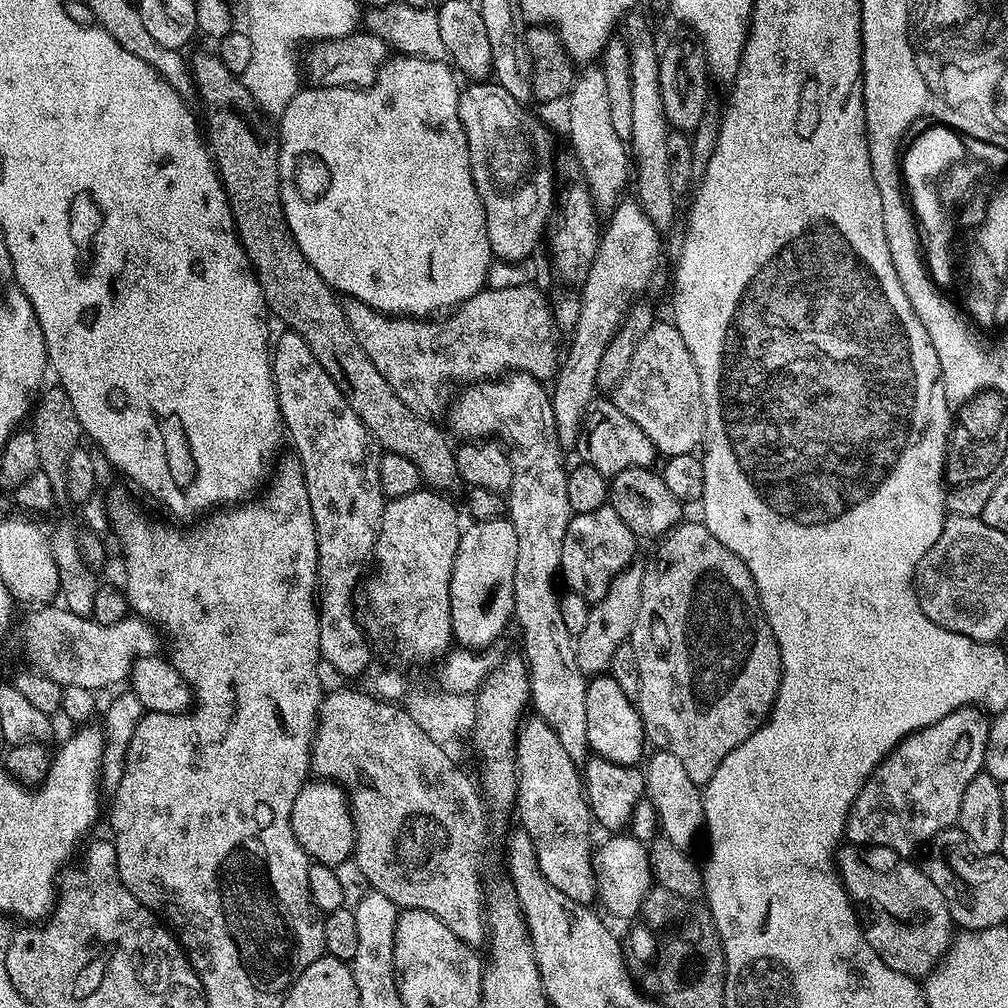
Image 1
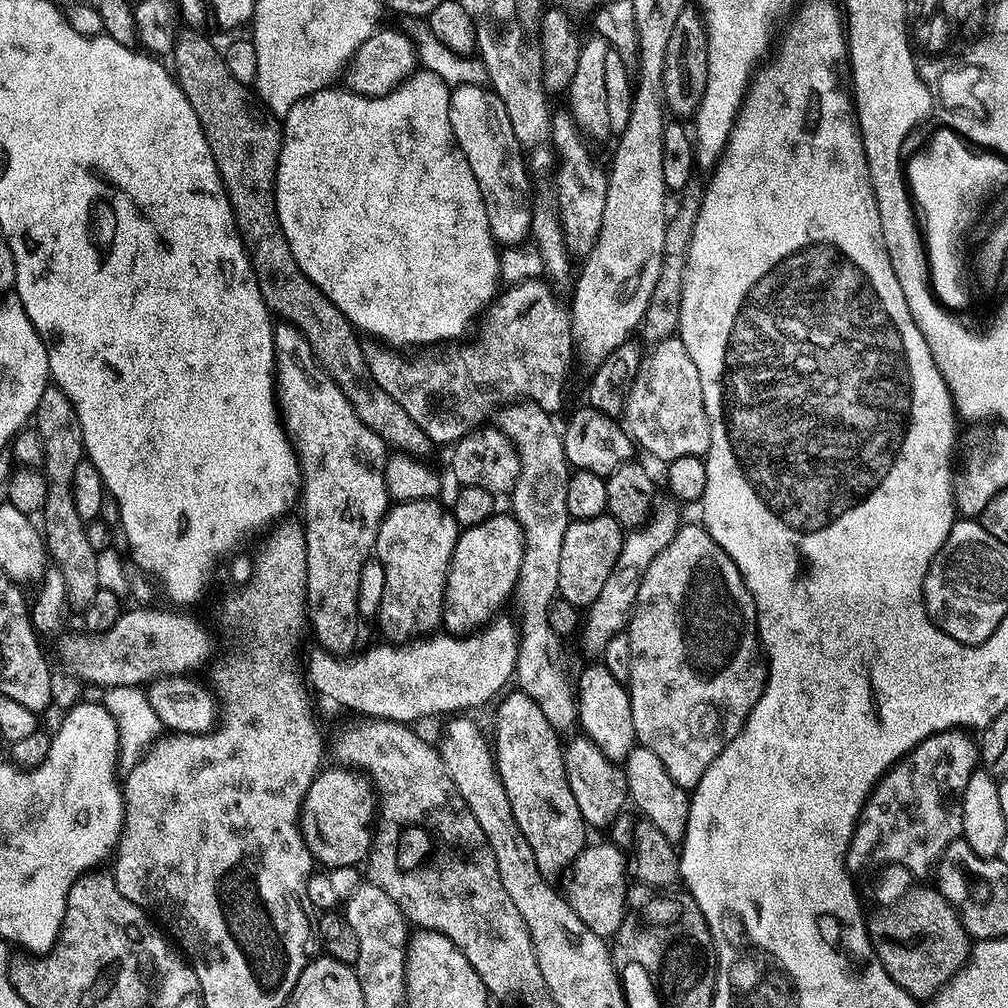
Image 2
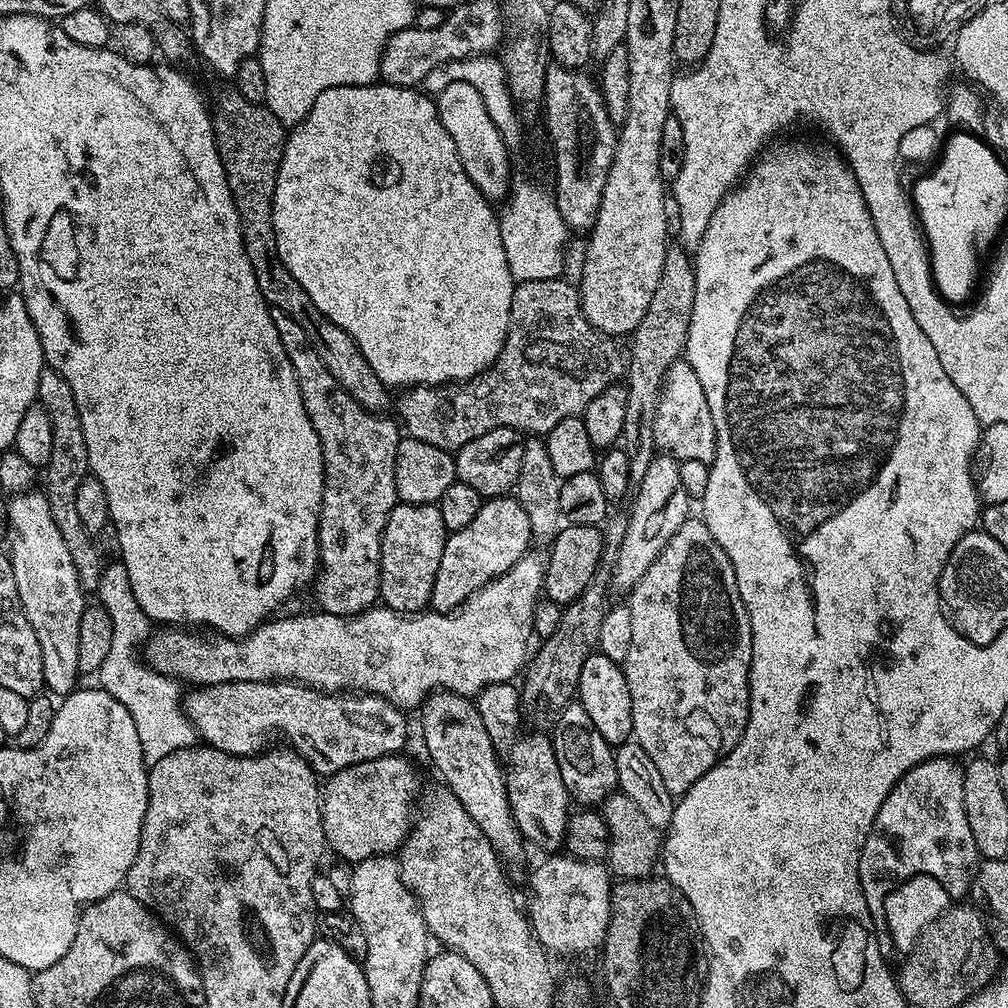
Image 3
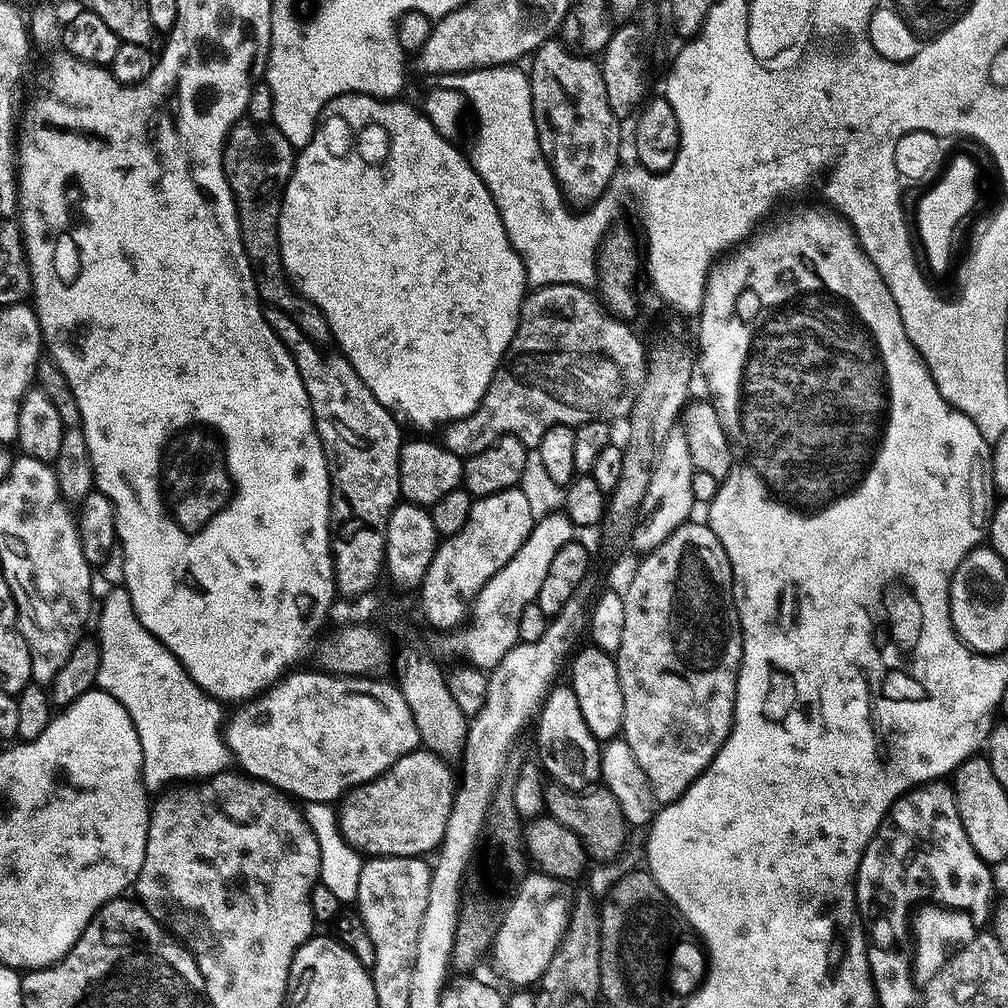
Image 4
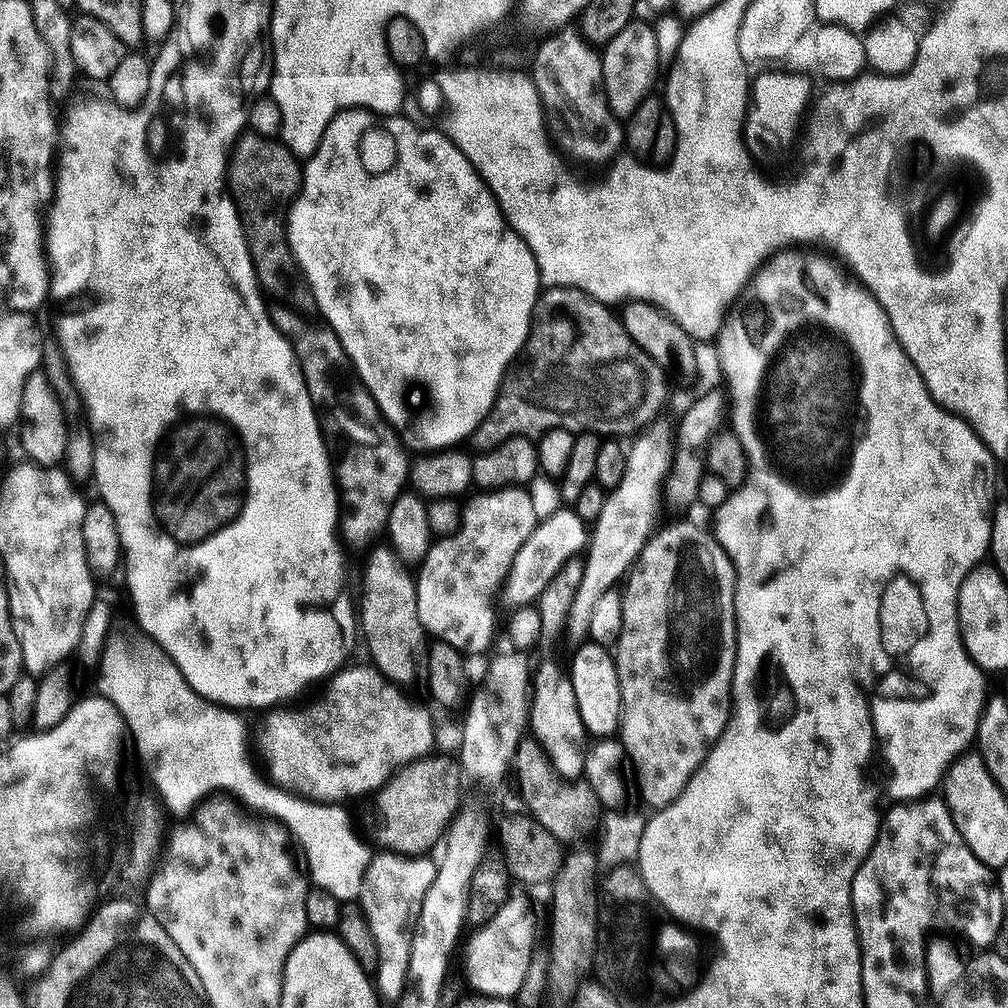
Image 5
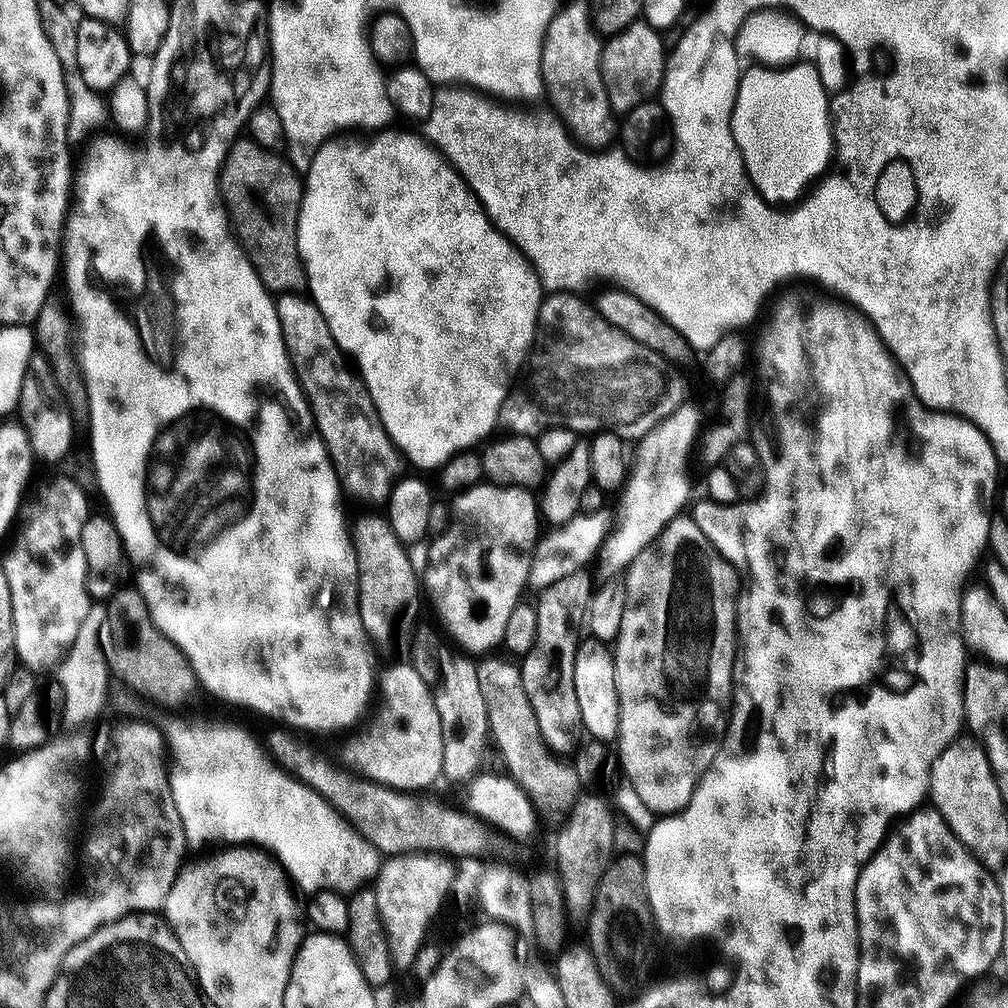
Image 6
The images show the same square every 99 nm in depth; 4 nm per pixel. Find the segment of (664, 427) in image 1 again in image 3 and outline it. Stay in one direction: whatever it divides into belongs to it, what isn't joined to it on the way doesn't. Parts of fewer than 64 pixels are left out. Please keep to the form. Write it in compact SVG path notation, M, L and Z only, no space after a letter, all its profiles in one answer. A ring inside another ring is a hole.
M687 359L676 360L666 370L654 418L654 439L661 453L674 456L677 461L693 460L711 465L716 457L716 431L706 402L706 390L702 390L702 382L698 382L698 374L694 374Z

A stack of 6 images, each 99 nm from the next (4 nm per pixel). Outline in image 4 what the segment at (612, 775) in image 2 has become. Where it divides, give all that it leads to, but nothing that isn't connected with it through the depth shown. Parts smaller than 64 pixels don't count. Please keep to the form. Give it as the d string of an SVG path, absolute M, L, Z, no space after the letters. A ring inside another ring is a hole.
M556 686L549 691L540 705L539 720L536 738L540 742L540 756L544 759L543 771L549 777L552 775L559 787L569 790L591 789L601 779L602 744L590 726L586 726L586 718L582 718L582 706L578 706L578 698L572 693L571 687Z

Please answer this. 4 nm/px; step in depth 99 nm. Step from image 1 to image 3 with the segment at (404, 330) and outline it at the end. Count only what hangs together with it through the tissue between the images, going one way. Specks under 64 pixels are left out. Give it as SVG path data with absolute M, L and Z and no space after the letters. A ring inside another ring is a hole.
M567 279L559 280L535 280L534 282L519 281L512 295L512 309L510 310L510 326L508 327L508 336L504 340L502 350L498 354L498 358L479 376L475 376L472 380L457 382L451 386L417 386L399 393L400 396L400 416L404 419L403 427L406 429L407 435L414 437L422 442L430 442L430 446L438 446L442 450L455 453L457 448L466 446L466 442L474 442L474 438L479 438L482 434L487 434L489 430L498 430L499 428L514 428L521 434L547 434L551 428L558 426L558 422L562 422L562 418L570 418L571 416L580 416L586 406L590 406L590 402L594 402L594 398L598 398L606 391L609 386L615 385L616 380L625 375L626 360L620 356L620 348L615 339L604 335L594 326L590 326L590 322L586 318L586 314L580 305L580 289L575 283L567 284Z

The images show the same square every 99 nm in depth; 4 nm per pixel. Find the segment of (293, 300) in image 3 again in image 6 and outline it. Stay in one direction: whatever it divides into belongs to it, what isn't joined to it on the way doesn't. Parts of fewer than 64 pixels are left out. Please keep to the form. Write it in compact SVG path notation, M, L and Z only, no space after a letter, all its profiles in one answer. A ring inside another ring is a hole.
M250 138L234 141L220 167L220 199L252 268L265 288L276 294L300 294L308 287L308 275L296 241L296 223L303 197L304 180L292 167L291 160L279 151L258 146L258 142Z

